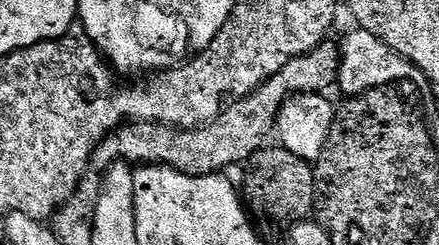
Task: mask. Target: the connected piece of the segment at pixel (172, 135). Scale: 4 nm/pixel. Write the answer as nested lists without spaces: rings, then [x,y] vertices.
[[[327,39],[322,42],[314,50],[290,61],[286,67],[282,68],[280,73],[276,73],[267,82],[264,82],[261,87],[256,89],[248,96],[238,100],[232,106],[225,109],[220,116],[207,125],[197,127],[195,129],[181,129],[173,125],[152,123],[152,122],[127,122],[117,128],[114,128],[111,133],[107,134],[100,142],[100,151],[98,151],[98,165],[100,169],[104,165],[110,164],[110,157],[116,155],[120,160],[128,163],[137,164],[163,164],[175,167],[188,172],[192,176],[209,176],[218,171],[222,171],[232,165],[238,163],[245,164],[249,161],[255,152],[261,150],[267,144],[266,136],[275,130],[277,126],[278,114],[288,98],[300,93],[326,93],[330,88],[334,89],[338,84],[340,69],[340,46],[337,40]]]

